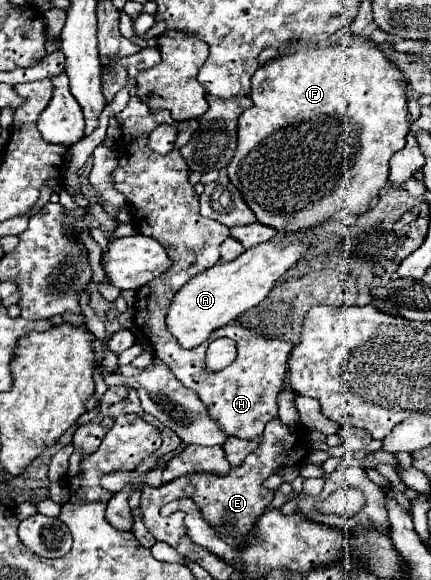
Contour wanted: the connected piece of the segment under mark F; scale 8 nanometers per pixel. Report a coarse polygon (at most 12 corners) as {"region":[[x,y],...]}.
{"region":[[367,36],[253,76],[227,166],[257,222],[365,214],[409,134]]}

